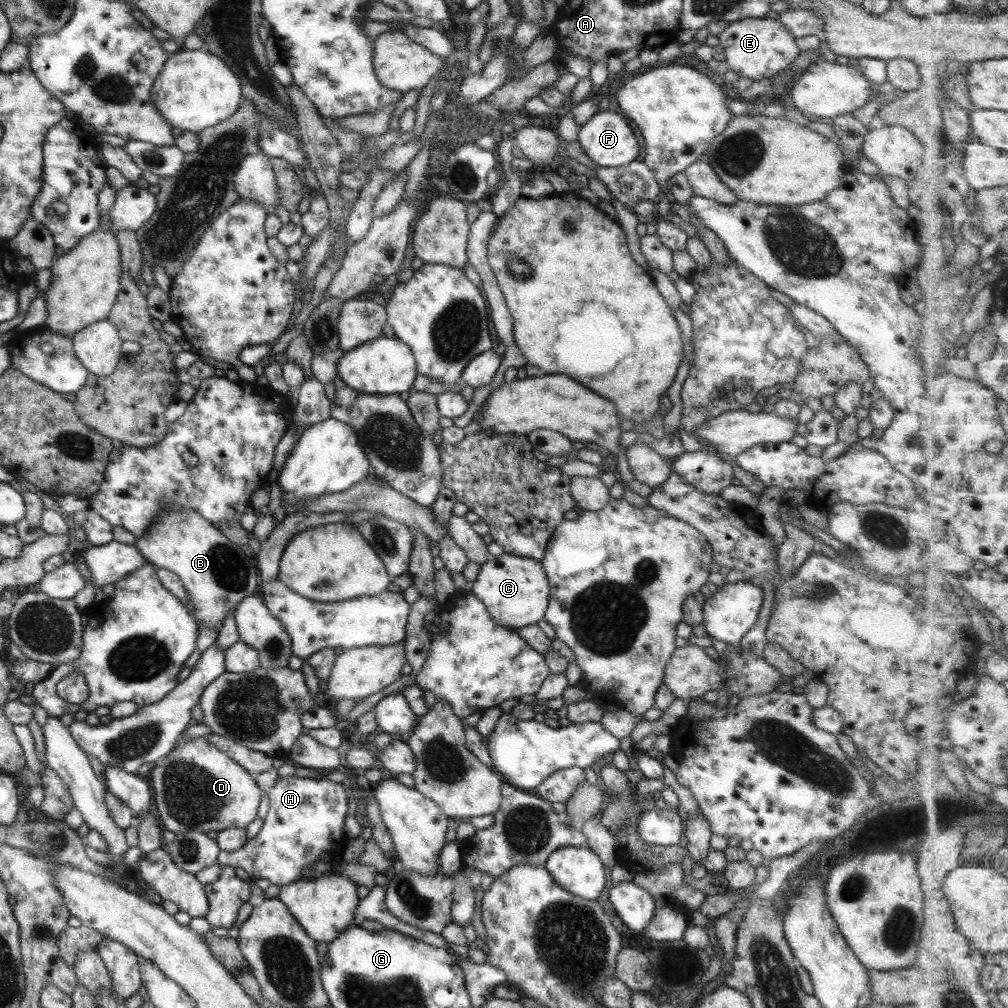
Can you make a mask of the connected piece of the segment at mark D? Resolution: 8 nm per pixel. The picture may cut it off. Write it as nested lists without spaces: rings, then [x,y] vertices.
[[[203,736],[189,740],[181,738],[173,752],[152,764],[147,773],[159,826],[173,833],[218,832],[231,827],[245,829],[256,817],[263,794],[255,784],[254,776]]]

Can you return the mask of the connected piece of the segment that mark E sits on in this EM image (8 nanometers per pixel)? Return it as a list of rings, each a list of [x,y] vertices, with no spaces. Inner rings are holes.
[[[769,18],[743,20],[728,23],[728,25],[716,35],[716,42],[721,44],[727,70],[735,72],[738,78],[759,80],[773,77],[785,70],[799,54],[795,44],[795,38],[785,30],[785,26],[777,20]]]

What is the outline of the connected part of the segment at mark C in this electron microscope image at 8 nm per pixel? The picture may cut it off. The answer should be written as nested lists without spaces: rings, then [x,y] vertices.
[[[507,553],[498,556],[489,554],[487,561],[480,564],[469,592],[485,606],[495,623],[515,632],[536,624],[544,616],[548,606],[549,584],[540,562]]]

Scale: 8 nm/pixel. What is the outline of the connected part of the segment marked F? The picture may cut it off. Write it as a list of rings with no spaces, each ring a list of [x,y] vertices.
[[[605,110],[597,112],[593,117],[579,128],[577,141],[585,155],[597,166],[602,168],[617,168],[634,162],[641,146],[631,130],[629,121],[620,114]]]

